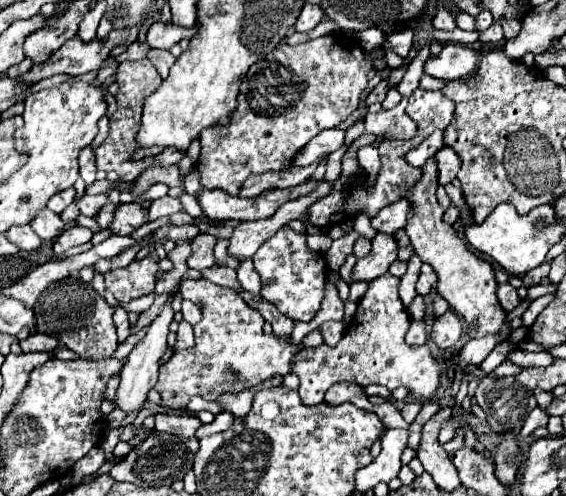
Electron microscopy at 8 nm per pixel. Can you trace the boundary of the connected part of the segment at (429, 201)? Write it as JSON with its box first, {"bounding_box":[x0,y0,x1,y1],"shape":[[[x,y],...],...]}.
{"bounding_box":[405,159,513,343],"shape":[[[429,159],[425,165],[423,165],[423,173],[421,173],[421,179],[415,183],[415,187],[411,187],[407,193],[405,193],[405,199],[409,201],[411,205],[411,213],[409,213],[409,219],[407,219],[407,225],[405,225],[405,231],[409,235],[409,241],[415,249],[415,255],[421,257],[423,263],[429,263],[435,273],[437,273],[437,293],[441,297],[447,299],[447,303],[451,305],[453,311],[457,311],[465,323],[467,323],[467,335],[471,339],[475,337],[485,337],[485,335],[497,335],[499,337],[499,343],[503,341],[509,341],[511,339],[511,333],[513,333],[513,327],[509,325],[507,321],[507,311],[501,309],[499,305],[499,299],[497,299],[497,279],[495,279],[495,271],[491,267],[491,263],[487,263],[485,259],[477,257],[475,253],[471,253],[467,249],[467,245],[459,239],[459,235],[455,233],[453,225],[445,223],[443,221],[443,207],[439,205],[437,197],[435,197],[435,191],[437,191],[437,165],[435,165],[435,159]]]}

